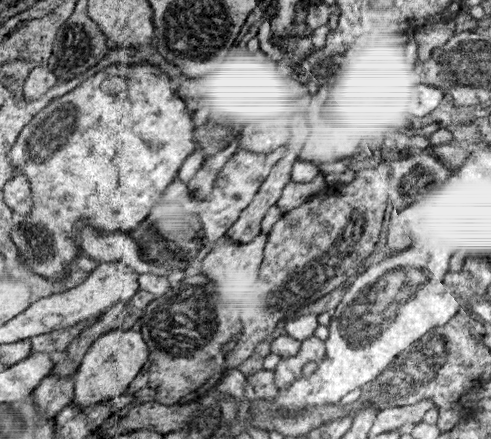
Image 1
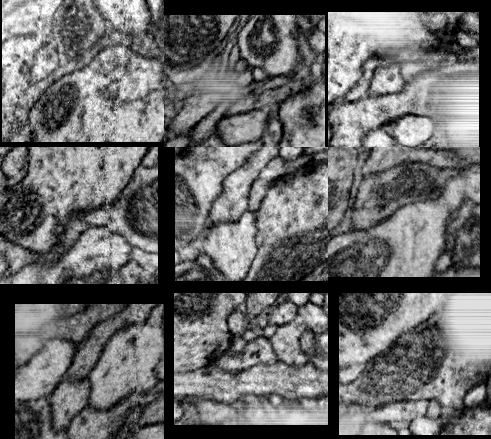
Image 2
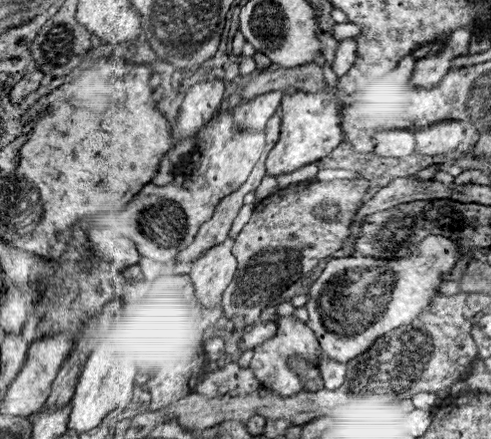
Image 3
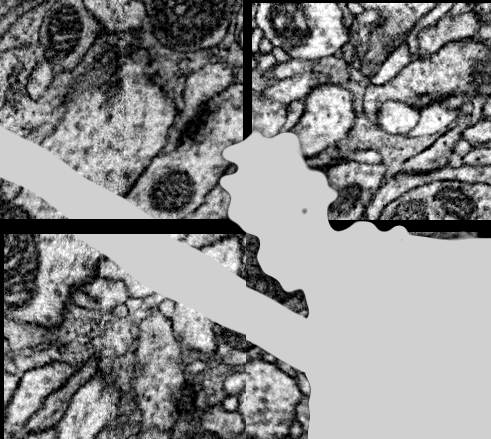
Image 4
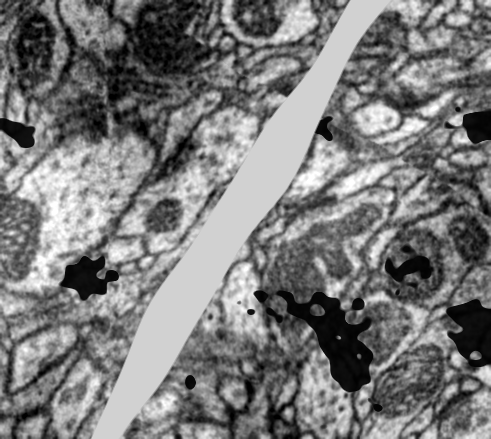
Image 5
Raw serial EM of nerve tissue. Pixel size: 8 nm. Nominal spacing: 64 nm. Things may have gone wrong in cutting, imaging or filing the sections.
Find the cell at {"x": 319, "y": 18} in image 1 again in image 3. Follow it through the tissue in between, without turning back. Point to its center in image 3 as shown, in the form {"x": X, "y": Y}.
{"x": 342, "y": 31}

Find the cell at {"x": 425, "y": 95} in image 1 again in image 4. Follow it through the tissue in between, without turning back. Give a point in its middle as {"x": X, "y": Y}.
{"x": 434, "y": 118}

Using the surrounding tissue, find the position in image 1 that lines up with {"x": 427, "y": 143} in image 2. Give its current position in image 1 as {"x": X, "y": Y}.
{"x": 433, "y": 115}

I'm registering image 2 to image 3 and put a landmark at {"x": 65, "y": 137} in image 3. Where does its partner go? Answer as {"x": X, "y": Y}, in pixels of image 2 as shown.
{"x": 78, "y": 137}

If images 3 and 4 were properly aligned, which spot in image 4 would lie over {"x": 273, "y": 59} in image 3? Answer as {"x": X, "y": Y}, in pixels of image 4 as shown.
{"x": 292, "y": 51}

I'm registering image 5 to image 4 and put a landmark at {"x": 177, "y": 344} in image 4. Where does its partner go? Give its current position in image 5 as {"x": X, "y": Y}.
{"x": 230, "y": 323}

